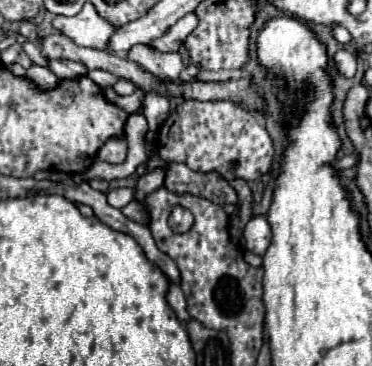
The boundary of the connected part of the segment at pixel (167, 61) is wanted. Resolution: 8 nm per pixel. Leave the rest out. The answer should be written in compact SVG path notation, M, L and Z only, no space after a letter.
M146 44L134 46L134 62L146 68L152 76L156 78L168 78L168 80L178 80L178 76L184 70L182 56L178 52L154 52L154 48Z

